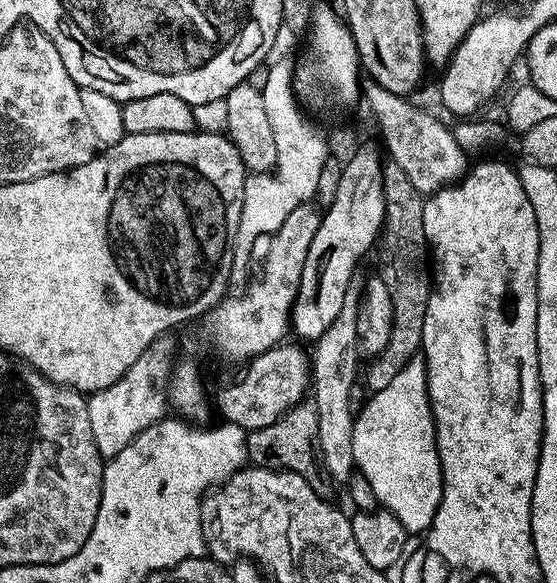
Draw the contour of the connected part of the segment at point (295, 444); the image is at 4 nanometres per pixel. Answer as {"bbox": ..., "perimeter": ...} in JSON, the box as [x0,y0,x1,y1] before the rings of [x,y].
{"bbox":[248,399,334,499],"perimeter":[[[303,399],[271,423],[268,427],[249,432],[248,460],[253,466],[262,469],[286,469],[289,473],[302,475],[306,483],[318,494],[328,499],[333,495],[334,482],[330,471],[324,466],[320,457],[318,443],[318,407],[311,399]]]}

